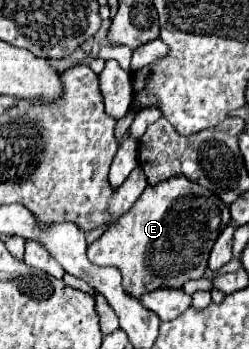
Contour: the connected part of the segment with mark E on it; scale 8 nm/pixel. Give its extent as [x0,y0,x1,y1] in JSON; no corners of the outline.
[87,177,229,297]

